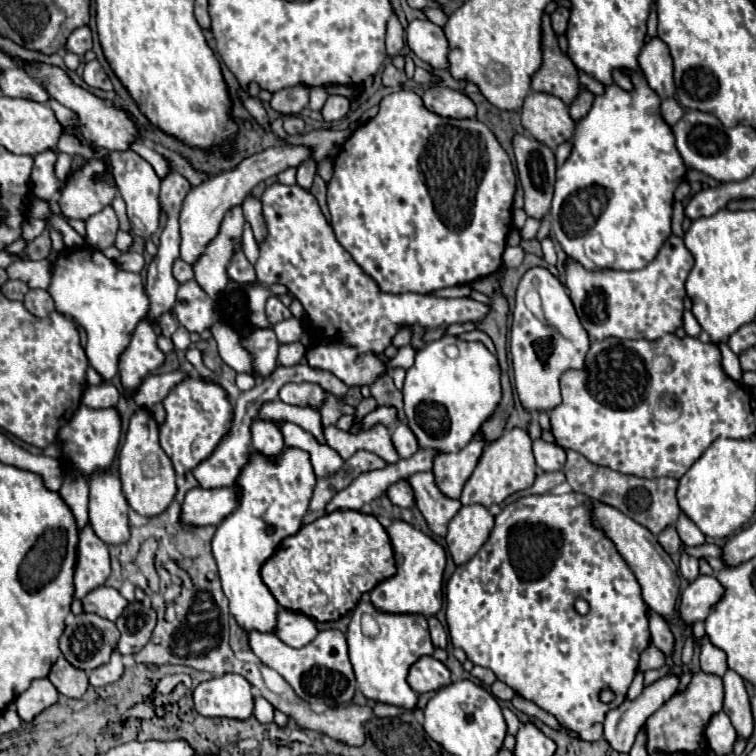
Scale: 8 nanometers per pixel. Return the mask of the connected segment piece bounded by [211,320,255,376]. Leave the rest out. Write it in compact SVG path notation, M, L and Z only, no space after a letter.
M217 320L211 326L211 332L219 344L219 356L223 358L223 362L227 362L235 372L247 372L247 374L255 376L253 356L249 356L249 352L245 352L245 348L241 348L239 334L235 332L235 328L225 324L223 320Z

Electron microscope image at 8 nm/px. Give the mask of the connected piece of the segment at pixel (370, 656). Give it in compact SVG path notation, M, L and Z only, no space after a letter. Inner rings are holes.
M365 602L365 604L359 604L351 612L347 642L349 642L349 658L351 658L351 664L353 664L353 670L357 676L357 684L359 684L359 690L363 692L363 696L369 700L375 700L375 702L393 704L393 706L399 706L405 710L415 710L419 694L413 692L413 688L409 688L407 672L421 656L433 654L433 650L435 650L429 640L427 620L419 614L385 614L385 612L375 610L371 602ZM363 612L371 614L381 628L381 634L373 640L369 640L361 634L359 618Z

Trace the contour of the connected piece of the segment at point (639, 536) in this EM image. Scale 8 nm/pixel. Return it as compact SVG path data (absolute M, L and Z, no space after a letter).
M595 502L593 520L595 520L597 528L605 530L605 534L615 542L617 550L621 552L621 556L627 560L627 564L633 570L637 582L641 584L643 600L649 604L649 608L653 612L657 612L661 618L671 620L675 616L675 612L677 612L679 574L677 574L677 568L675 568L673 560L659 546L657 538L647 528L643 528L641 524L637 524L635 520L631 520L629 516L619 512L617 508L611 508L611 506L601 504L601 502Z

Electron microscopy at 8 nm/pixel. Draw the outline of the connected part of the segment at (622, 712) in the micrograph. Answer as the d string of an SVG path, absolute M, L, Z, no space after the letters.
M667 674L665 678L657 680L655 684L647 686L639 698L633 702L623 702L621 706L609 710L605 716L605 740L611 744L617 752L629 752L639 728L645 724L645 720L669 700L679 686L679 678L673 674Z

